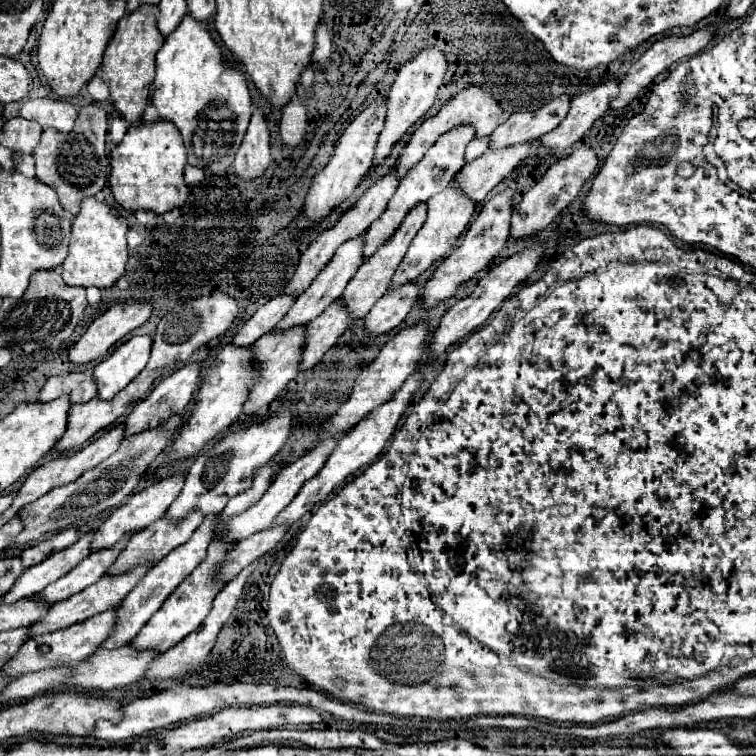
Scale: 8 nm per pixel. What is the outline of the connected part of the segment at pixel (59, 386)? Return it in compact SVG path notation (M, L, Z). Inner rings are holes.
M70 372L64 376L52 376L40 390L36 400L54 400L58 396L70 396L72 404L88 402L96 396L96 384L94 378L88 372Z

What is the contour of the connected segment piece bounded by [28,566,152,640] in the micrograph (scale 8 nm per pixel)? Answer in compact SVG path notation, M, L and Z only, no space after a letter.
M136 566L130 574L120 574L118 578L116 576L104 576L100 578L96 584L88 586L86 590L82 590L80 594L74 594L74 598L68 598L66 602L58 602L56 606L52 606L48 610L48 614L44 618L40 618L40 622L34 622L30 628L28 628L28 640L40 636L40 634L48 634L48 632L56 632L56 630L64 630L68 626L72 626L74 622L84 622L86 618L90 616L96 616L96 614L102 614L104 610L120 604L124 600L124 596L138 584L138 580L146 574L146 570L152 568L152 566Z

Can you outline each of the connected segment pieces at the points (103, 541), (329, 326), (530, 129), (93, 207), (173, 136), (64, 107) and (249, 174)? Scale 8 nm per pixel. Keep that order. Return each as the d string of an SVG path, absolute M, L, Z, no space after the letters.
M184 474L172 476L172 478L168 478L168 480L160 480L160 482L152 484L152 486L148 486L148 488L144 488L142 492L132 494L132 496L126 500L126 504L118 506L118 508L112 512L112 516L106 518L106 520L100 524L100 528L98 528L98 532L96 532L96 536L94 536L94 540L92 540L90 552L106 550L108 546L114 546L116 542L124 540L128 534L140 532L140 530L148 528L152 522L156 522L158 518L162 518L164 512L168 510L168 506L174 502L174 498L180 494L180 486L184 486Z
M334 300L324 314L320 314L316 320L312 320L306 326L306 338L302 346L302 360L298 366L298 372L314 368L322 356L336 346L338 338L344 334L350 318L344 306L340 306L340 300Z
M560 96L536 112L512 114L502 126L490 134L490 148L508 148L516 142L534 142L542 134L552 132L570 108L568 96Z
M84 198L80 214L72 226L72 240L68 248L68 258L62 264L62 278L68 286L96 286L110 288L126 272L128 244L126 244L128 222L112 212L112 208L96 198Z
M156 122L156 124L140 124L132 126L124 140L112 150L110 158L110 188L116 202L130 212L148 210L154 214L166 214L174 208L184 206L188 198L188 186L184 182L184 166L186 166L186 150L184 142L180 142L180 134L172 122Z
M34 98L26 100L20 116L26 120L40 122L44 128L56 128L60 132L70 132L76 120L76 108L66 100L50 100L50 98Z
M256 110L252 114L244 142L236 152L234 172L240 180L250 182L264 176L268 166L270 166L270 134L262 110Z

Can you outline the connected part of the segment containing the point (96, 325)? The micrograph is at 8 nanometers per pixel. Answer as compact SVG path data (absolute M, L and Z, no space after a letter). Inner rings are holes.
M146 302L114 304L108 312L96 318L86 330L86 334L80 338L80 342L70 348L70 362L88 364L104 358L116 342L120 342L132 330L142 326L150 316L152 306Z

